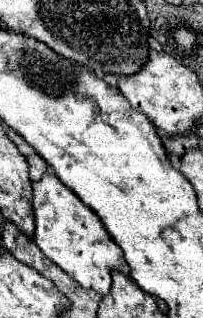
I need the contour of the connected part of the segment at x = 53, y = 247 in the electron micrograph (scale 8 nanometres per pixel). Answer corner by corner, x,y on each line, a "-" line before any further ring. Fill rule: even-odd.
46,171
40,181
32,183
32,189
34,189
32,213
36,225
34,243
52,263
64,269
82,287
106,295
112,285
110,279
112,269
120,269
126,275
130,273
122,249
106,233
98,215
92,209
88,209
66,185
62,185
52,171

